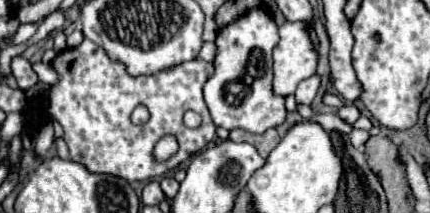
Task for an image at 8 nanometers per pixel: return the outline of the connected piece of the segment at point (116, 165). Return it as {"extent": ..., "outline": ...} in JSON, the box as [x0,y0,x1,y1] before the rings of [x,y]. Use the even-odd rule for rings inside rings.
{"extent":[29,39,217,183],"outline":[[[85,39],[79,47],[59,53],[53,61],[53,67],[57,69],[61,81],[59,85],[53,85],[41,109],[35,109],[39,117],[33,115],[29,125],[39,125],[45,121],[41,119],[41,113],[47,119],[57,119],[65,131],[63,137],[69,147],[69,157],[77,163],[83,163],[89,171],[109,173],[127,179],[129,183],[159,179],[215,139],[217,127],[203,101],[203,85],[215,71],[213,63],[193,59],[157,75],[131,77],[125,63],[111,59],[103,47],[91,39]],[[137,105],[145,105],[149,109],[149,121],[143,125],[135,125],[131,121],[131,113]],[[185,111],[199,113],[203,123],[197,129],[185,127]],[[165,135],[173,135],[179,143],[179,149],[171,159],[157,161],[153,157],[153,147]]]}

